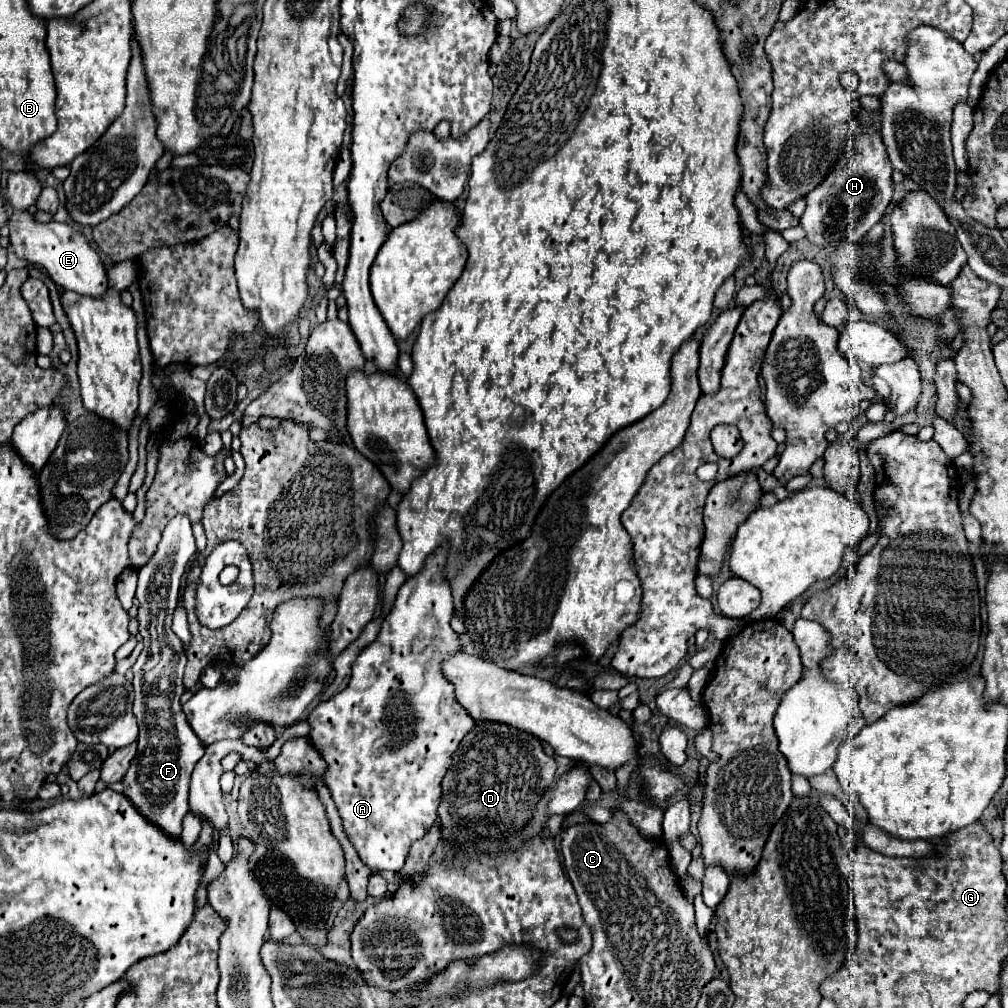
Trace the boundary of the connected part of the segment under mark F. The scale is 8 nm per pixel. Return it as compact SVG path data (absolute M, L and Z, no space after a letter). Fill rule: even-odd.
M169 523L163 531L155 557L139 569L139 633L143 637L143 651L131 667L135 679L133 713L139 719L137 755L123 777L125 795L135 803L141 815L165 829L171 837L181 835L181 821L189 811L189 779L195 763L203 757L203 743L195 737L187 715L181 709L181 695L185 693L183 671L187 655L181 639L171 631L175 607L179 603L179 589L187 565L195 553L195 539L191 523Z

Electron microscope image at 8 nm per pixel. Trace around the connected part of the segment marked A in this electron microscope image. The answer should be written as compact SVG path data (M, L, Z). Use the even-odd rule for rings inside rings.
M445 541L439 549L435 549L431 553L431 557L427 557L423 569L413 575L411 579L407 579L403 583L403 587L399 589L397 593L397 599L389 611L389 615L385 617L383 625L381 625L381 631L379 631L379 637L367 645L359 657L355 659L353 663L353 671L351 671L351 679L349 679L349 685L337 693L335 697L331 697L329 701L321 701L313 711L311 715L307 717L307 723L311 725L311 731L309 731L309 737L311 741L317 745L317 749L323 753L325 761L329 763L329 769L327 769L327 777L325 777L325 785L329 787L331 791L331 797L337 805L337 811L341 815L341 821L343 821L343 829L345 829L345 835L349 837L349 841L353 843L353 847L357 849L361 861L371 869L371 873L379 873L379 871L399 871L407 859L407 853L411 849L411 845L415 841L419 841L419 837L423 837L423 833L427 833L427 829L431 829L431 825L435 823L437 819L437 805L441 801L441 779L443 775L447 773L449 765L451 765L451 755L455 753L459 741L465 737L467 731L473 729L475 721L471 719L471 715L467 713L467 709L463 709L463 705L459 705L459 701L455 701L455 689L453 685L441 675L441 669L439 669L439 663L443 659L447 659L449 655L461 651L461 641L457 639L455 631L451 629L449 621L451 621L451 615L455 611L455 605L453 605L453 591L451 591L451 581L445 577L445 565L447 565L447 553L449 553L449 541Z

